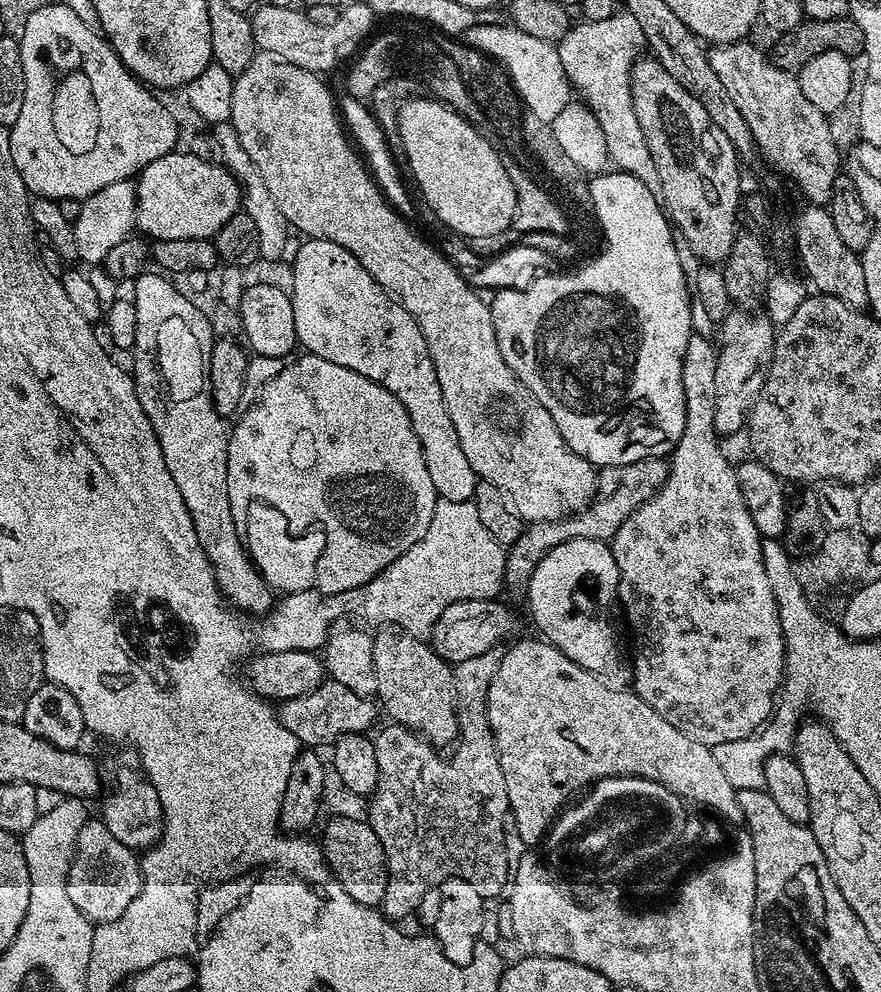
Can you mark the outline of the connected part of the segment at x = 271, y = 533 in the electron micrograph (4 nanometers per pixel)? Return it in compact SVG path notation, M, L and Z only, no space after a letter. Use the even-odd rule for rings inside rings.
M252 501L247 508L247 526L244 529L245 547L255 563L260 576L275 593L311 591L315 587L318 558L325 549L325 532L310 528L303 536L294 537L288 526L289 517L276 507L260 501Z

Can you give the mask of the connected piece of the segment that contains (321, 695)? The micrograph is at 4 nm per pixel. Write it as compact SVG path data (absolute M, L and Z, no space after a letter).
M331 678L325 679L324 683L310 690L310 694L283 701L278 708L282 726L290 730L290 734L294 734L294 738L298 738L304 746L331 746L343 736L367 733L367 728L376 720L376 712L378 716L377 705L369 697L354 694L354 690L346 690L342 682Z

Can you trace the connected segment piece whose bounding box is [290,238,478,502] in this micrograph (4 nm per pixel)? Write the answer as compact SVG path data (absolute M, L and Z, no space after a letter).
M311 238L303 242L292 264L290 287L297 345L309 356L346 366L346 370L354 370L354 374L362 374L390 390L410 414L437 497L450 502L471 500L478 477L466 459L462 442L458 442L454 422L450 422L450 410L446 410L442 386L438 386L438 374L418 322L389 296L350 250L342 250L338 242Z

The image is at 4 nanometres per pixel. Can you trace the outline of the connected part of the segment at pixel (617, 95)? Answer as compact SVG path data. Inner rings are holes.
M620 8L610 18L573 23L556 45L556 49L557 56L562 61L565 79L598 119L602 134L606 134L609 161L619 171L629 172L647 188L656 190L660 187L658 166L654 166L654 158L650 158L650 146L646 146L642 126L638 126L629 84L632 66L645 46L642 26L635 20L634 14Z

